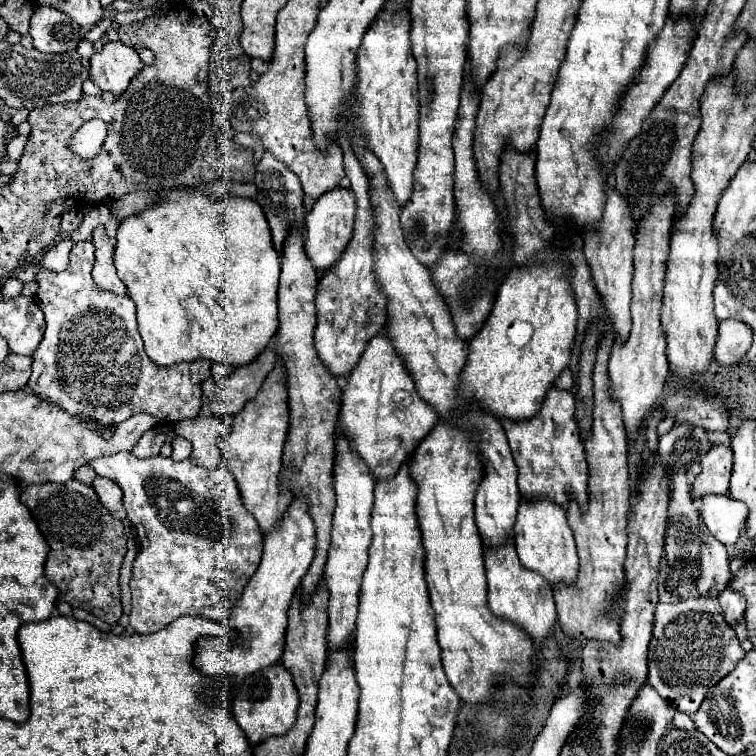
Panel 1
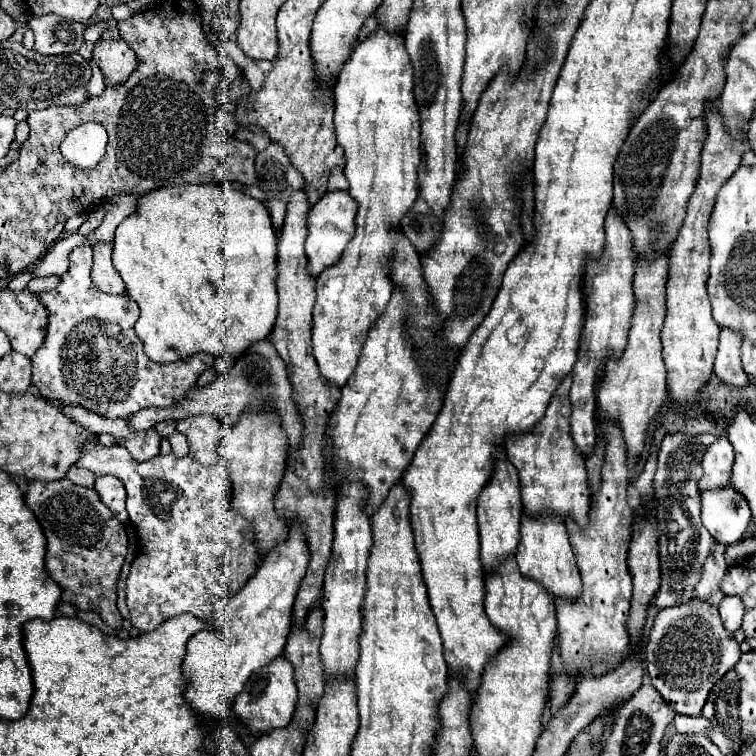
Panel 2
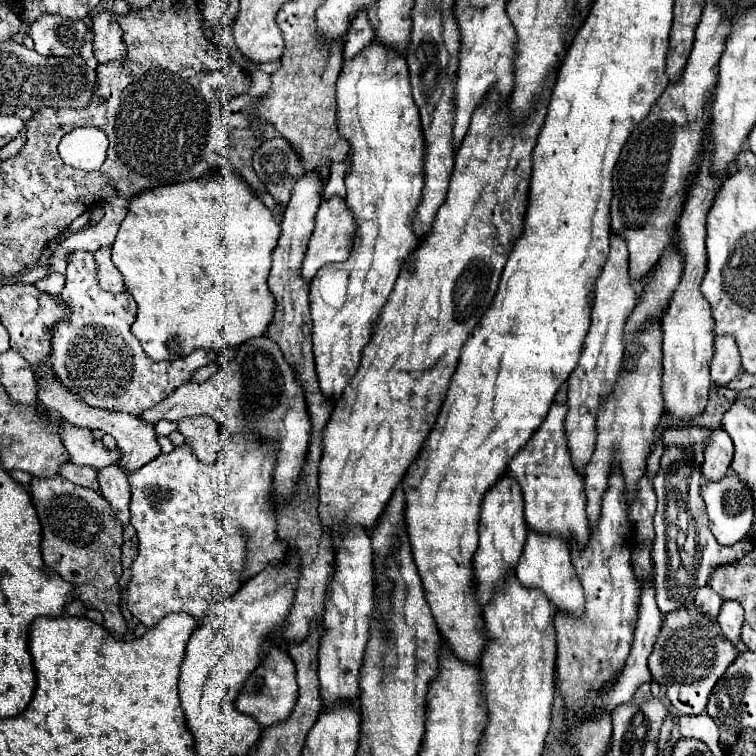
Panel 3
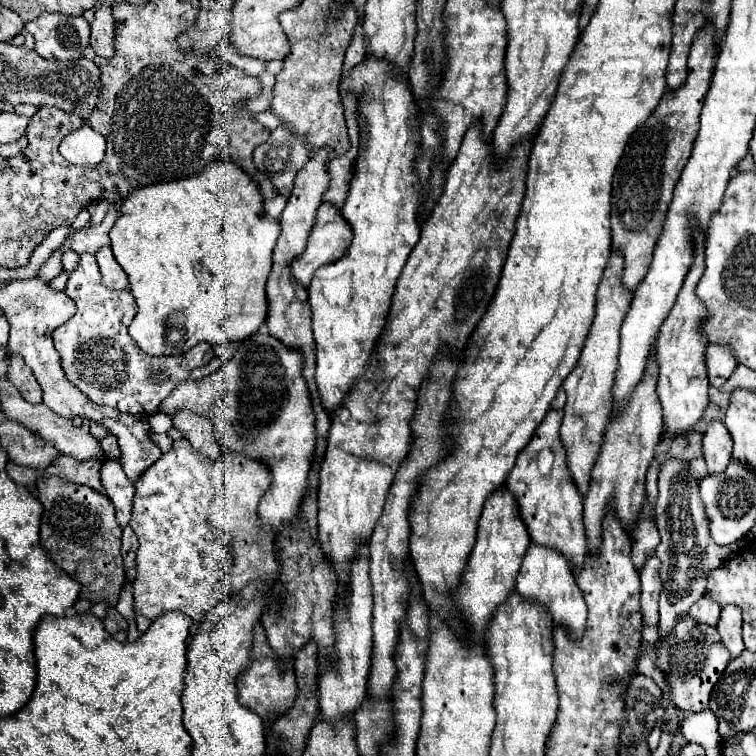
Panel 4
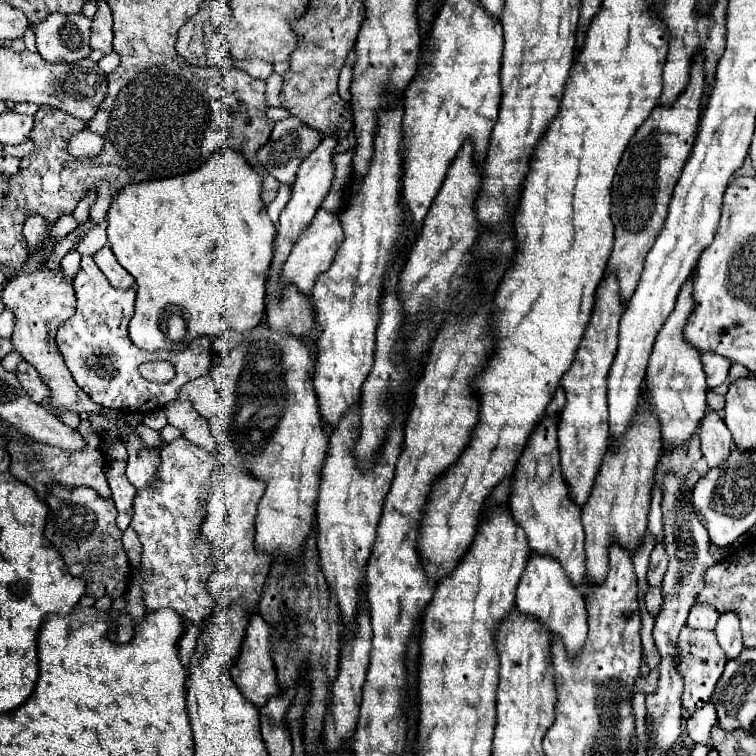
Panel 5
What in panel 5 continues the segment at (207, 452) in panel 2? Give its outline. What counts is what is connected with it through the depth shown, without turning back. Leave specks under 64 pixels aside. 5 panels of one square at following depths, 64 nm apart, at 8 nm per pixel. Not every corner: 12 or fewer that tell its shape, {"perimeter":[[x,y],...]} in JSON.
{"perimeter":[[168,402],[168,422],[198,448],[216,454],[210,426],[188,402]]}

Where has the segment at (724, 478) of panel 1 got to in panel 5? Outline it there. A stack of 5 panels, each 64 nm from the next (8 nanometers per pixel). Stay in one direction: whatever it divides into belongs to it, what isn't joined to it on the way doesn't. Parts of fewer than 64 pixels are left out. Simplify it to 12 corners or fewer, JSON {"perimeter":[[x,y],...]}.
{"perimeter":[[716,412],[700,424],[708,468],[730,456],[732,434]]}

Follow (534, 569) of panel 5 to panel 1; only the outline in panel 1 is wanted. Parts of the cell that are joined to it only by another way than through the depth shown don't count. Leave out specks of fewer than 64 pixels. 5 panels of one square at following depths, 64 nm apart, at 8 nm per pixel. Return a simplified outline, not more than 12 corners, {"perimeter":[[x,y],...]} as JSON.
{"perimeter":[[520,500],[514,544],[524,568],[572,582],[576,544],[566,510]]}

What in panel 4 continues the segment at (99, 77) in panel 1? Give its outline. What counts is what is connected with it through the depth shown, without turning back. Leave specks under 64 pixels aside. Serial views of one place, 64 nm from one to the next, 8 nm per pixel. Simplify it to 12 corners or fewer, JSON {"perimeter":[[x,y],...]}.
{"perimeter":[[104,4],[92,22],[90,46],[114,56],[114,16]]}

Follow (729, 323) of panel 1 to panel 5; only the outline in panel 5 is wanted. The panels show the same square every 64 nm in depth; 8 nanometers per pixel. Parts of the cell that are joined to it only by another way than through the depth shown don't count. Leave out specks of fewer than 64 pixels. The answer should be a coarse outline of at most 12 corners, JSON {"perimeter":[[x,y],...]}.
{"perimeter":[[704,352],[702,364],[710,388],[720,386],[732,362]]}

